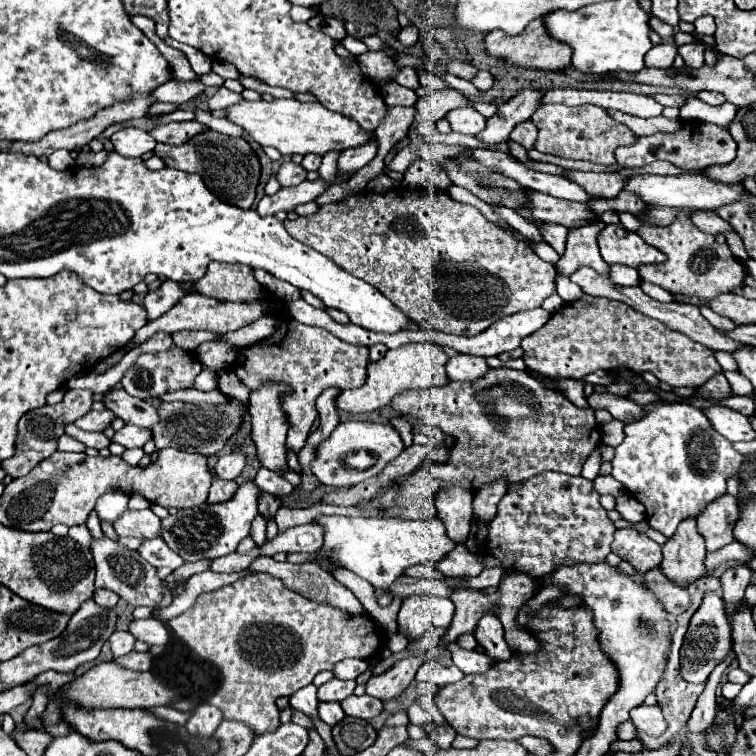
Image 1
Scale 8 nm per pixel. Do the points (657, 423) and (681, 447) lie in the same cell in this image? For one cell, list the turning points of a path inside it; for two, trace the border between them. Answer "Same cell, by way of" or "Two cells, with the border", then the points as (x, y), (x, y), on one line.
Same cell, by way of (677, 435)

